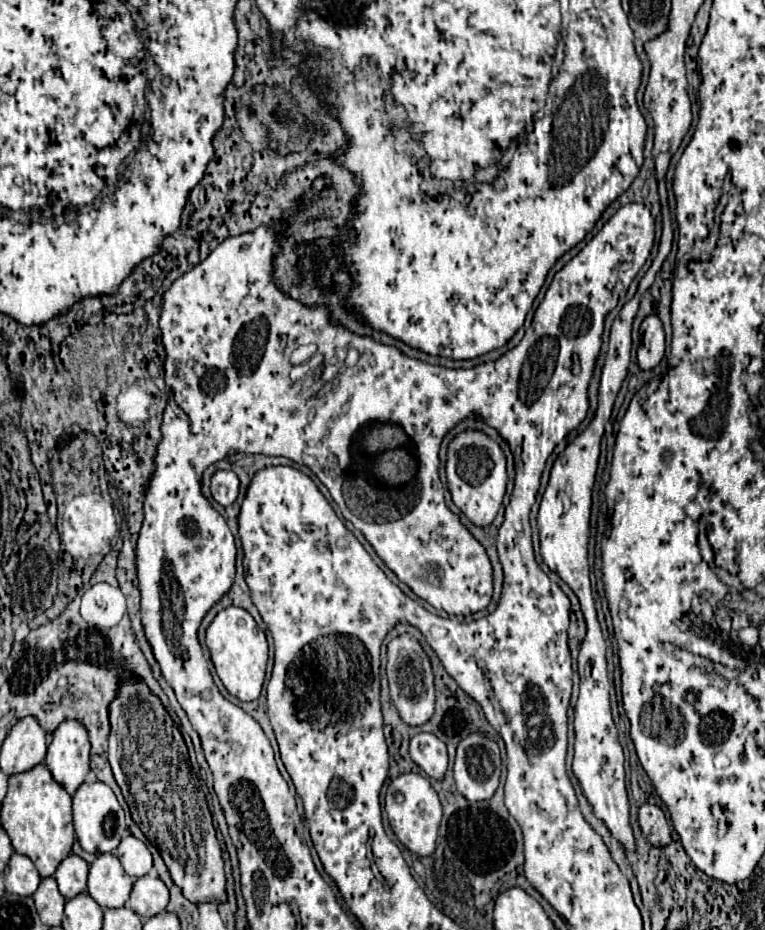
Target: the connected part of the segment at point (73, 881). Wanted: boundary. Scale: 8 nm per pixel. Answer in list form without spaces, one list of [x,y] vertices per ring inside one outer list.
[[[73,854],[59,864],[55,872],[55,880],[65,900],[73,900],[75,896],[87,890],[87,870],[89,870],[89,864]]]

